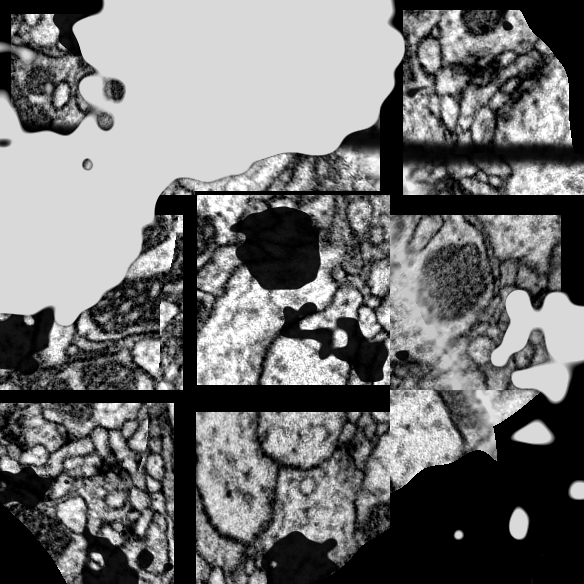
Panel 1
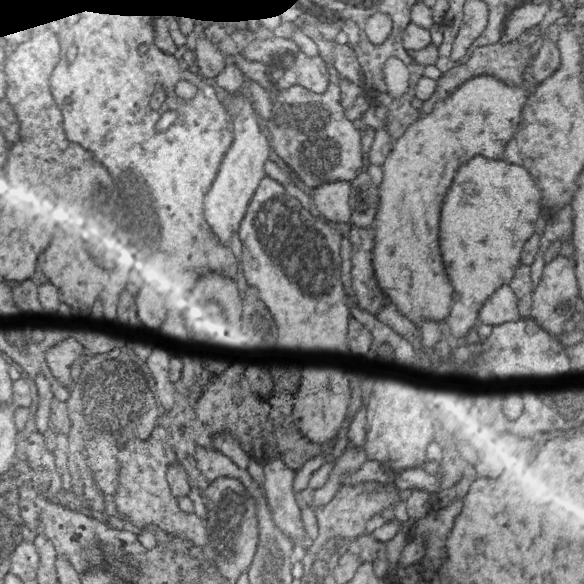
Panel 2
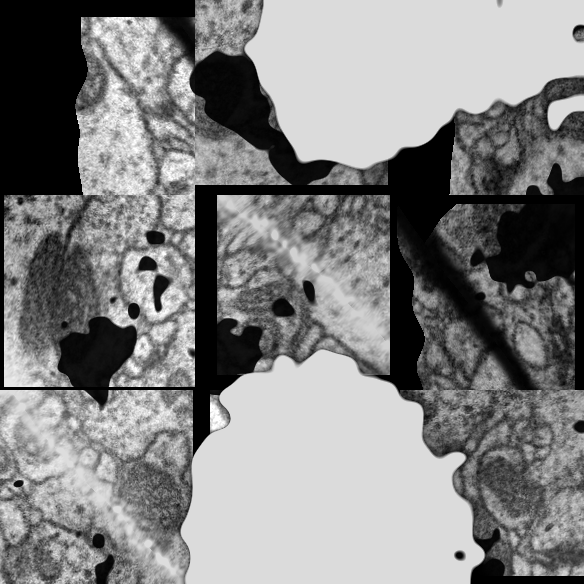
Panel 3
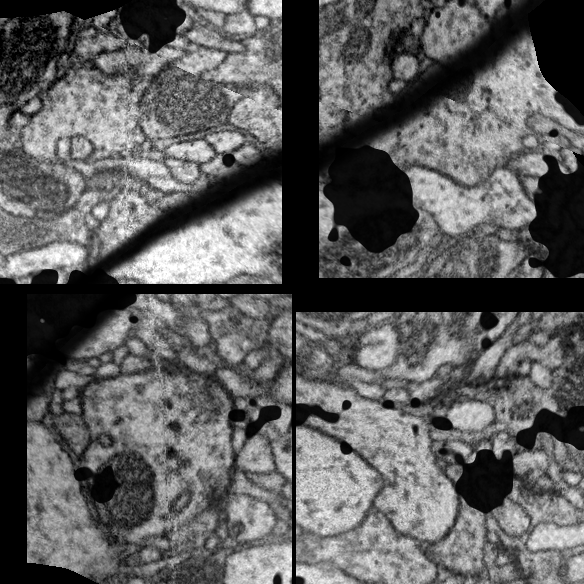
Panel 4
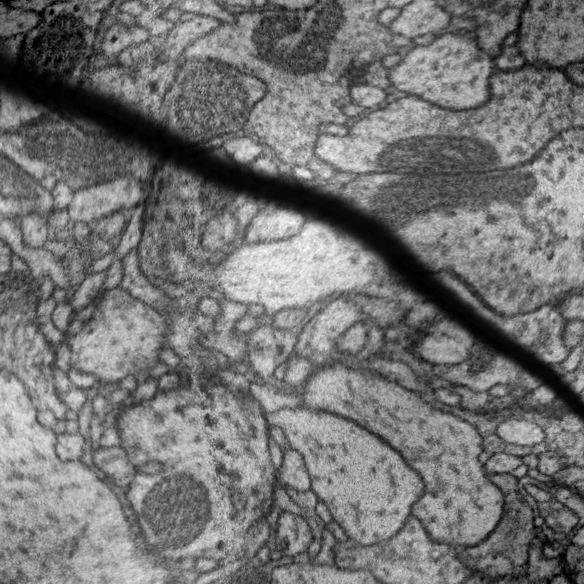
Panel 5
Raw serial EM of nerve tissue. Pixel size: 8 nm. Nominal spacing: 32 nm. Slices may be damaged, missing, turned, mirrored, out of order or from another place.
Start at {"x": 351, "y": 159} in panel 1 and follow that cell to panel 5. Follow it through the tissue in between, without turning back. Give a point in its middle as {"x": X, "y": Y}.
{"x": 115, "y": 337}

